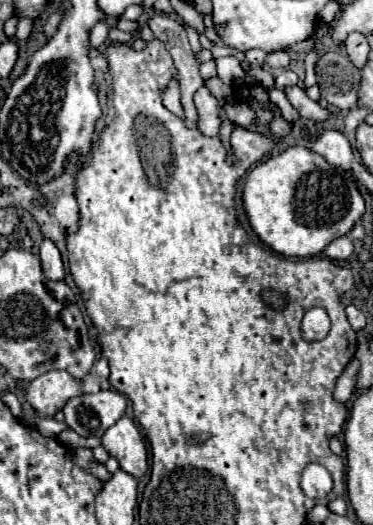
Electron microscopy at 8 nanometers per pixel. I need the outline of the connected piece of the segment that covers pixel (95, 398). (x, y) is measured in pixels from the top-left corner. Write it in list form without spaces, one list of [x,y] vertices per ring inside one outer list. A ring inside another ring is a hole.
[[[117,390],[81,394],[63,406],[65,424],[81,436],[101,438],[105,428],[113,426],[127,408],[127,400]]]

